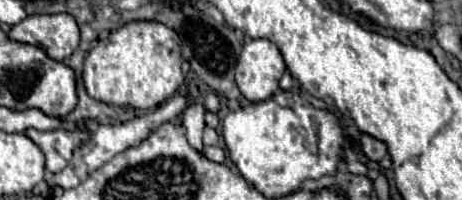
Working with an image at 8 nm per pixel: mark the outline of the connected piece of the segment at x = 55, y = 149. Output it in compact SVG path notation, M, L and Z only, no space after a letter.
M28 128L24 134L44 152L46 168L50 172L60 172L62 168L66 168L66 164L72 158L74 148L78 148L86 138L84 130L78 130L78 132L70 132L70 130L40 132L40 130Z

